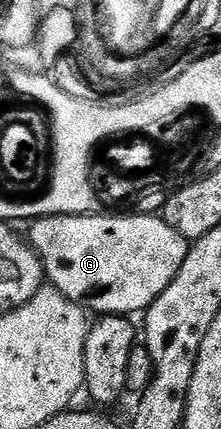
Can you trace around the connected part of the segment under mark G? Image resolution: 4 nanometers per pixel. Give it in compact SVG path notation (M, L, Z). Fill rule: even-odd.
M54 214L52 218L36 218L30 226L29 241L43 261L46 281L57 287L70 302L76 302L95 316L142 315L155 303L157 296L169 288L181 264L185 264L189 249L187 239L169 228L162 217L150 214Z

